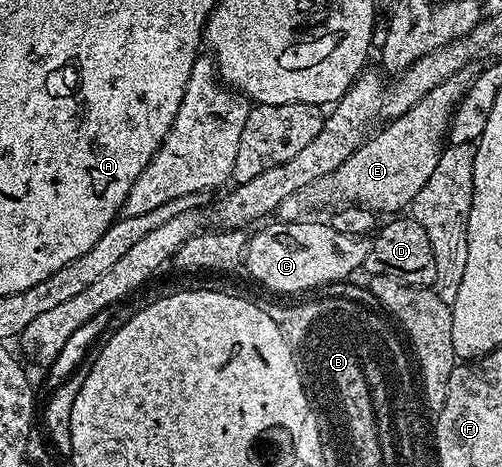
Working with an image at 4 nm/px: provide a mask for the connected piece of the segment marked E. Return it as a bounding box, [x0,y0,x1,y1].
[277,66,475,223]

